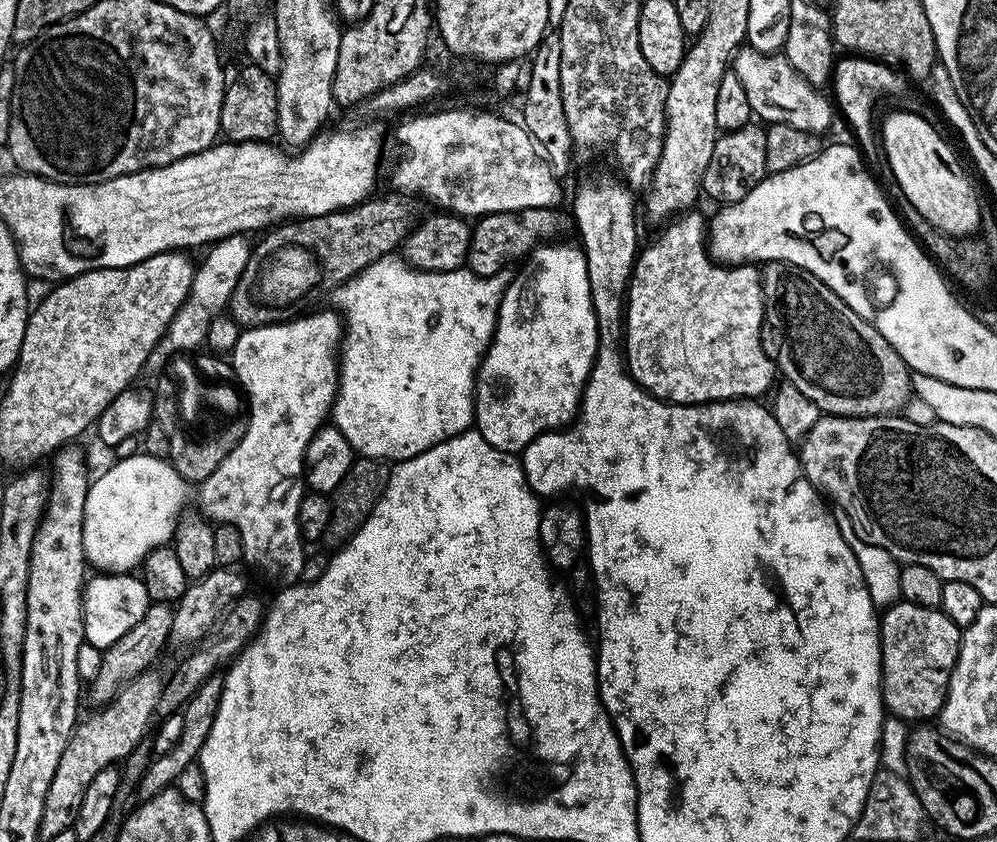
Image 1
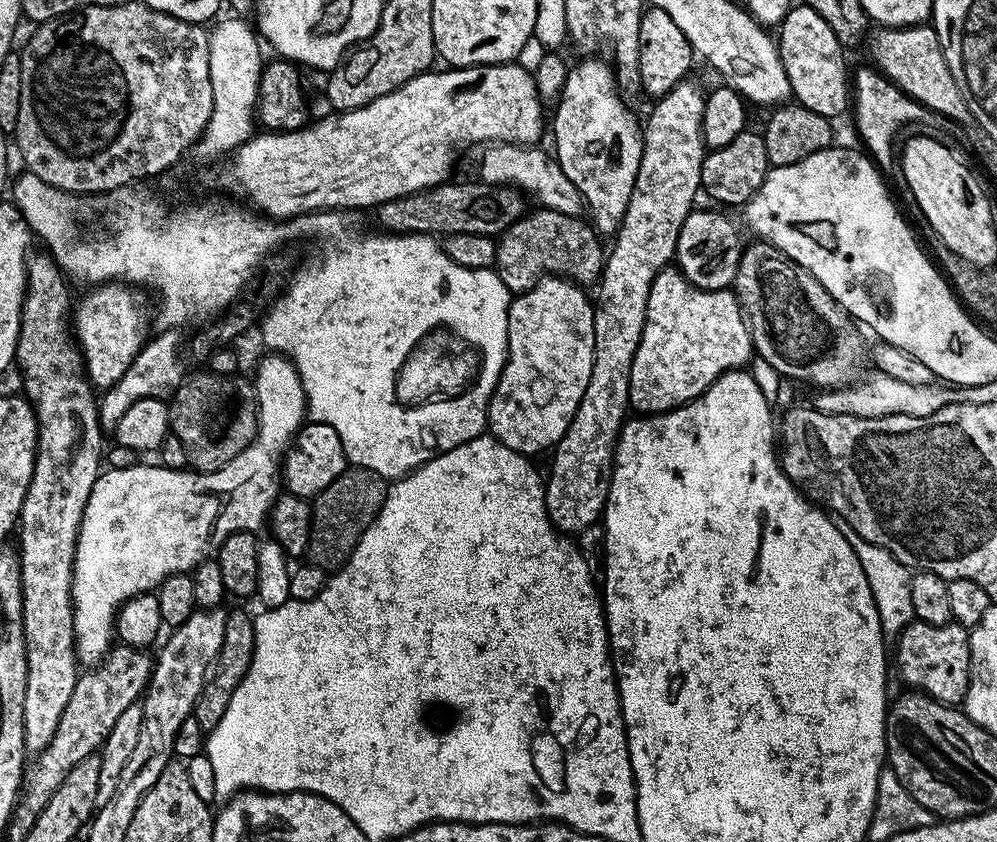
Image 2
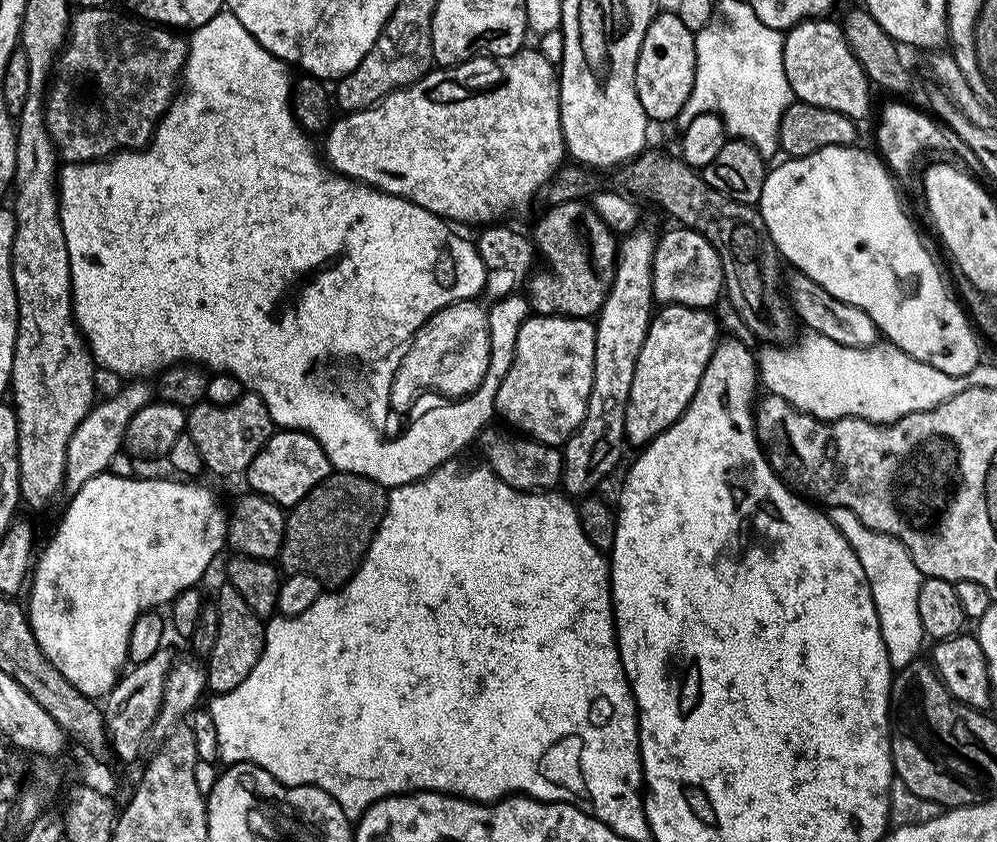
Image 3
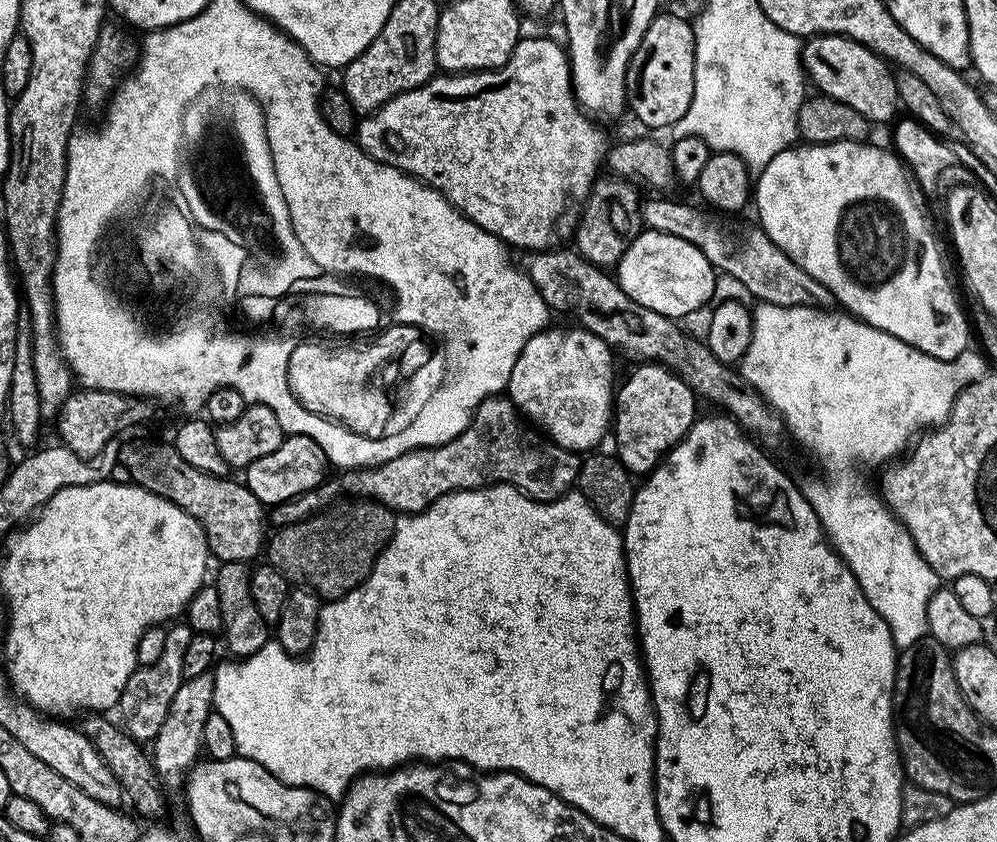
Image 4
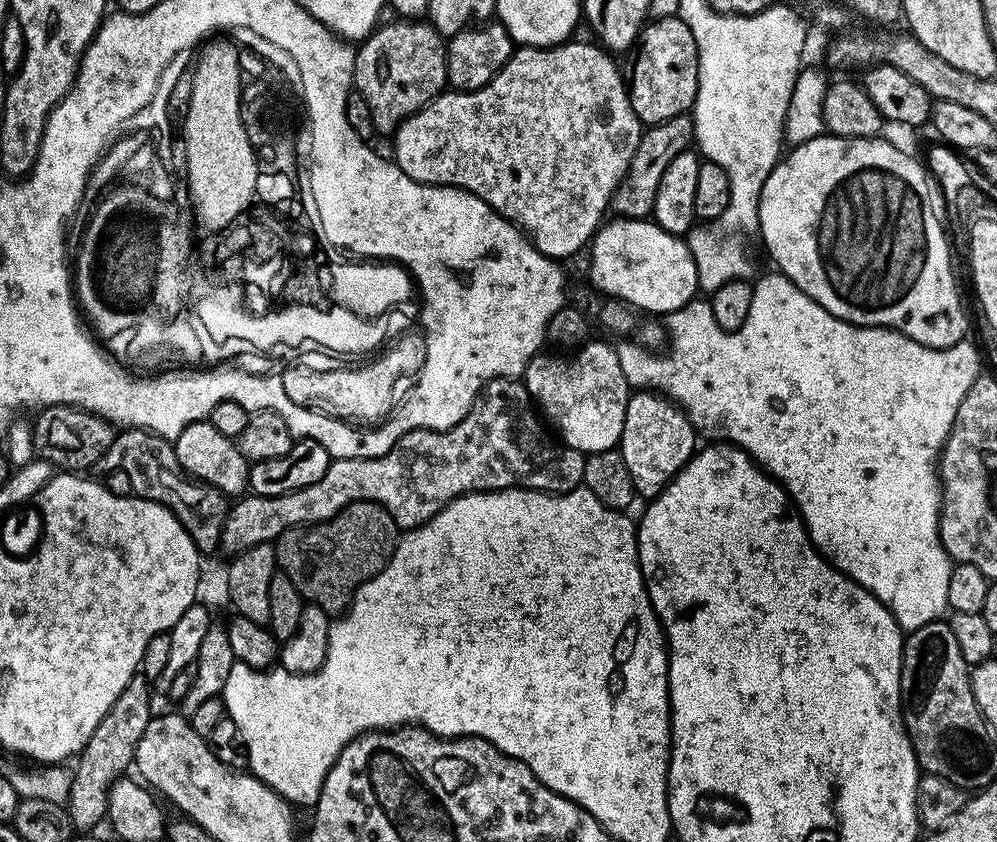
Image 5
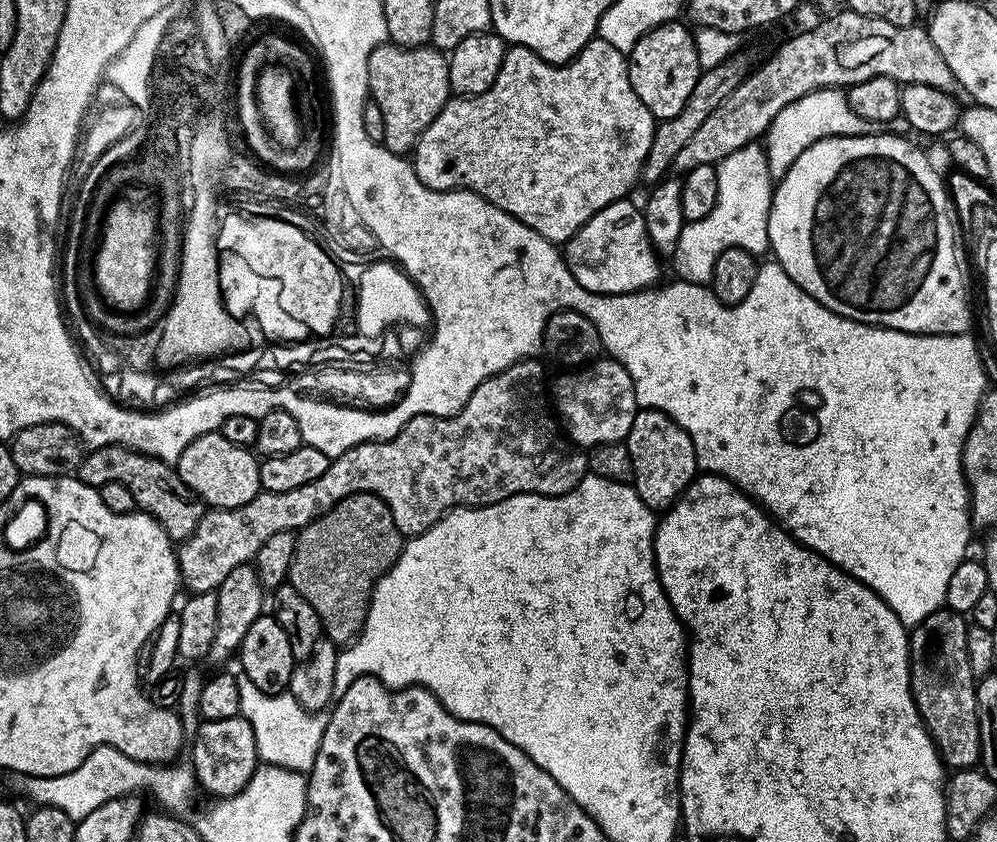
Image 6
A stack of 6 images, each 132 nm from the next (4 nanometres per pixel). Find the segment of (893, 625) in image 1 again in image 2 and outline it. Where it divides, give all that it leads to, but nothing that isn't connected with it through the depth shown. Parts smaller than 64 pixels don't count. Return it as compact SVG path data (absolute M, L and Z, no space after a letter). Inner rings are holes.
M916 620L907 624L895 637L896 656L894 652L894 668L900 671L907 687L919 690L940 701L941 704L960 706L964 703L964 695L970 682L970 642L969 629L955 622L942 626L930 626L926 622Z

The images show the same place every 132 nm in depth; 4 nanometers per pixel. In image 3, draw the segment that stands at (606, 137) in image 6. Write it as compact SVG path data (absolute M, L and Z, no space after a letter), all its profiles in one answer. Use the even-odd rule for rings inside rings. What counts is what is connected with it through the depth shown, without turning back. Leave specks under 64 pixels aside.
M531 46L521 48L513 56L502 56L499 58L478 56L474 60L466 61L465 64L440 66L435 70L429 70L416 83L391 92L380 103L373 104L371 108L364 108L361 112L350 112L333 119L332 127L328 129L323 140L322 156L333 172L342 176L349 176L352 180L359 180L360 183L367 184L369 188L376 188L379 192L389 192L395 196L406 198L410 202L430 210L436 216L443 216L449 222L461 220L464 224L488 226L497 218L503 217L500 216L503 212L512 212L515 208L524 208L531 200L535 201L541 186L549 183L565 163L564 135L560 129L560 81L558 79L558 68L553 61L551 64L542 53L535 52Z

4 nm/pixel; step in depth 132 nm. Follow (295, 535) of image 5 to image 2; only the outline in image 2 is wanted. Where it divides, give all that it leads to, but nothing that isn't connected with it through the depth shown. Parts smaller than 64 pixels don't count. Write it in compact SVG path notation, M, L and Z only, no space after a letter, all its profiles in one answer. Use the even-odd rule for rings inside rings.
M349 467L326 490L322 490L311 501L312 521L308 542L307 559L325 570L341 568L358 546L362 534L374 522L374 518L384 505L389 485L385 477L365 468Z

